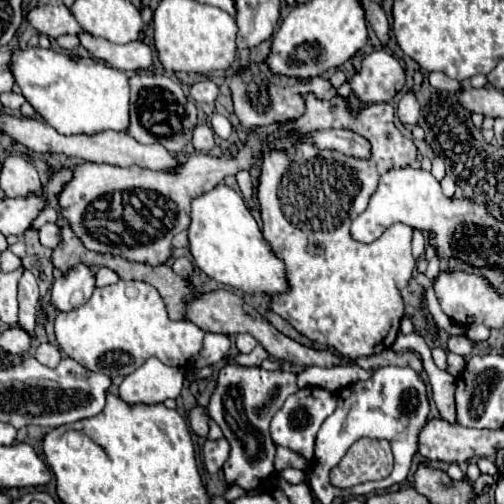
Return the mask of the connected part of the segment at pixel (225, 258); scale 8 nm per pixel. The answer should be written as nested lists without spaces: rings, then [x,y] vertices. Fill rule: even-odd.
[[[218,185],[192,203],[190,223],[190,253],[194,263],[222,285],[244,293],[286,293],[286,265],[274,255],[270,243],[264,239],[256,219],[246,207],[240,193],[226,185]]]

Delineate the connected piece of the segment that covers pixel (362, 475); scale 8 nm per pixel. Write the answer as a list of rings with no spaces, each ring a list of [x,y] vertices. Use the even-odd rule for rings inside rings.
[[[360,439],[346,451],[342,461],[332,469],[330,481],[340,489],[348,489],[364,481],[384,479],[386,475],[390,475],[390,471],[390,443],[376,439]]]

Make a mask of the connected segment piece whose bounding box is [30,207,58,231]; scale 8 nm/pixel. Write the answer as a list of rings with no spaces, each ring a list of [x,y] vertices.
[[[46,207],[44,211],[40,211],[40,215],[32,221],[32,225],[30,225],[30,229],[40,229],[44,223],[56,223],[56,219],[58,219],[58,211],[56,209],[50,209],[50,207]]]

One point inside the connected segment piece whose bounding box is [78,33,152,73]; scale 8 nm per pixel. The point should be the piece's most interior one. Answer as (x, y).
(136, 55)

